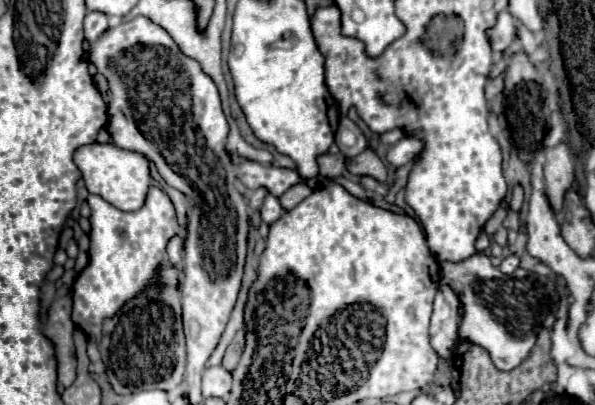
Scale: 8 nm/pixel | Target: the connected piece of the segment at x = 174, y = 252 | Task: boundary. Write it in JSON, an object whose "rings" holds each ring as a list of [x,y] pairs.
{"rings":[[[172,236],[168,242],[168,260],[172,264],[178,264],[182,258],[182,238],[180,236]]]}

